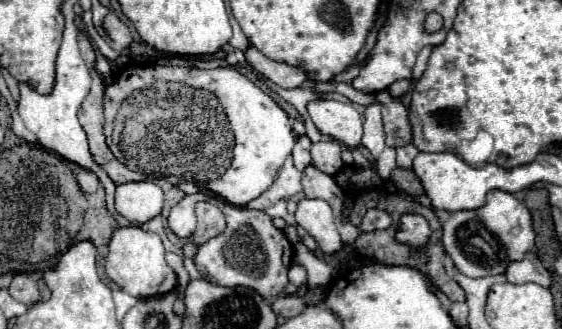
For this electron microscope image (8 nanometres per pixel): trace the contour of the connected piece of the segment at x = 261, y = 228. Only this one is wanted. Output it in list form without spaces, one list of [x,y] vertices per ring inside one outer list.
[[[187,194],[177,206],[171,208],[169,228],[177,236],[191,236],[195,232],[195,204],[197,202],[213,202],[227,216],[227,230],[207,244],[201,244],[195,256],[195,266],[201,276],[213,284],[221,286],[247,286],[257,290],[263,298],[279,296],[287,286],[287,270],[293,260],[293,246],[285,238],[283,230],[279,230],[273,220],[261,210],[249,210],[241,206],[233,206],[215,194]]]

